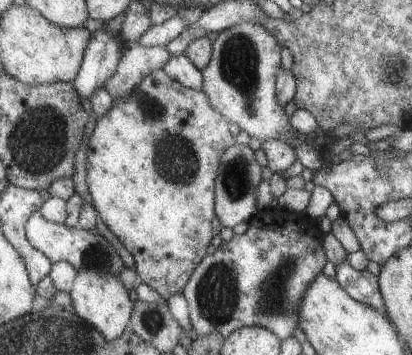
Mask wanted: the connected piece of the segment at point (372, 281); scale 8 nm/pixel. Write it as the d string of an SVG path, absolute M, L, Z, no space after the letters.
M346 252L346 259L335 267L336 280L348 292L350 298L354 298L354 300L378 310L378 312L386 312L384 298L380 292L376 276L368 270L362 271L352 268L348 262L348 252Z

